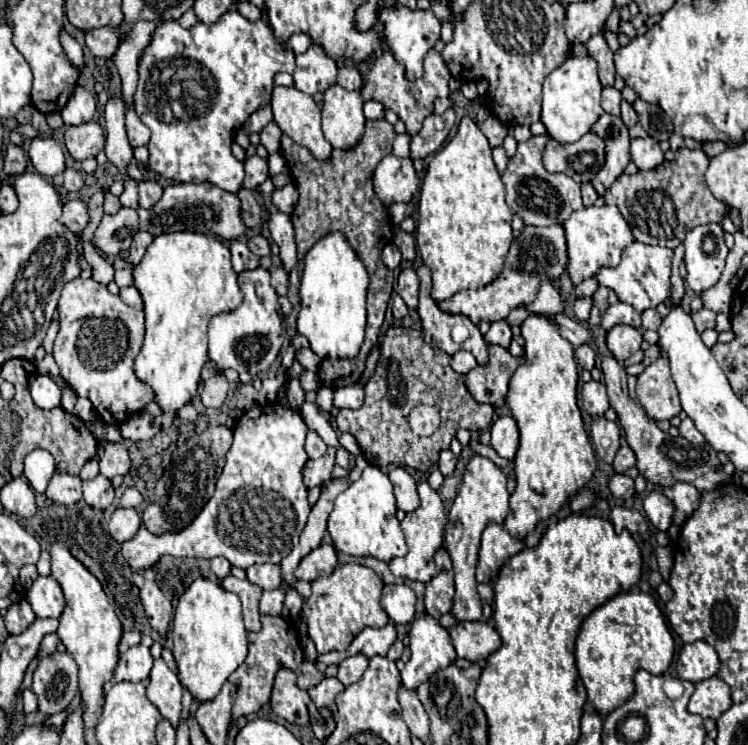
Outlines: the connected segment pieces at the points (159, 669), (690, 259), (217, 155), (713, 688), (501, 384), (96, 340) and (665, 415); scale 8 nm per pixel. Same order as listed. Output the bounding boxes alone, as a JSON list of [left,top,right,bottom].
[[146,658,182,728],[684,222,728,292],[134,8,294,192],[688,676,732,720],[464,346,522,408],[54,278,154,424],[636,358,682,422]]

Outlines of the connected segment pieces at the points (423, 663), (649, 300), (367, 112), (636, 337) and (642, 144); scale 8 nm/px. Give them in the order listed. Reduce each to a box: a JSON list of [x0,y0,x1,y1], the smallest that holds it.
[[400,614,456,688],[598,242,674,312],[364,100,384,120],[606,324,642,364],[630,138,664,170]]

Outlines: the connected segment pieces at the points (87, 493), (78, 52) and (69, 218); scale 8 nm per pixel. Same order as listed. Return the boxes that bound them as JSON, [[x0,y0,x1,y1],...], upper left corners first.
[[84,474,114,510],[62,32,84,72],[60,200,90,234]]

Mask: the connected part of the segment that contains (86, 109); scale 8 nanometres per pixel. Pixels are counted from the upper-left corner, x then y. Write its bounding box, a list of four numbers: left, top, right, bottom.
[62,84,96,126]

